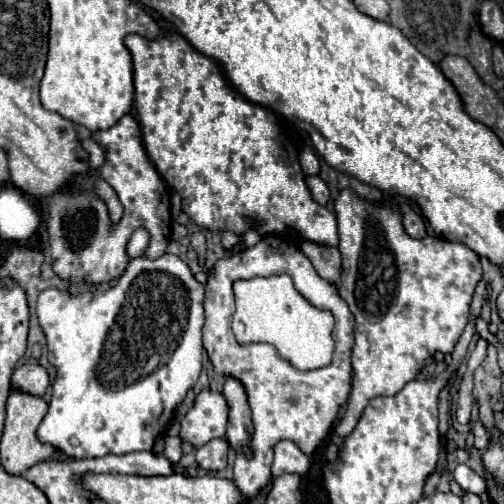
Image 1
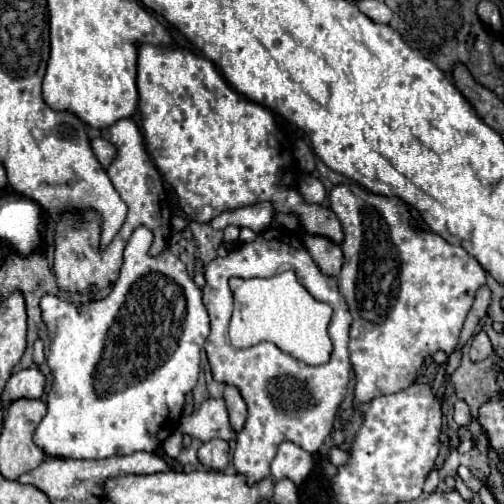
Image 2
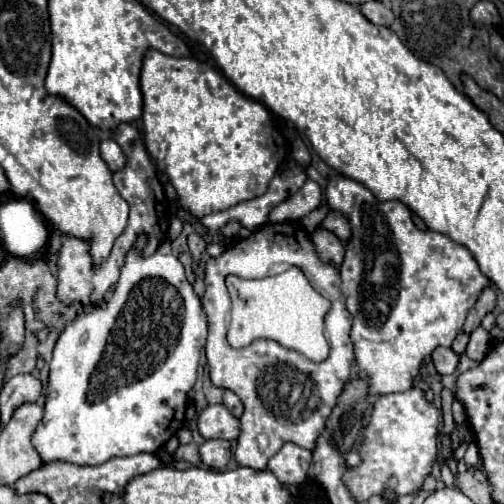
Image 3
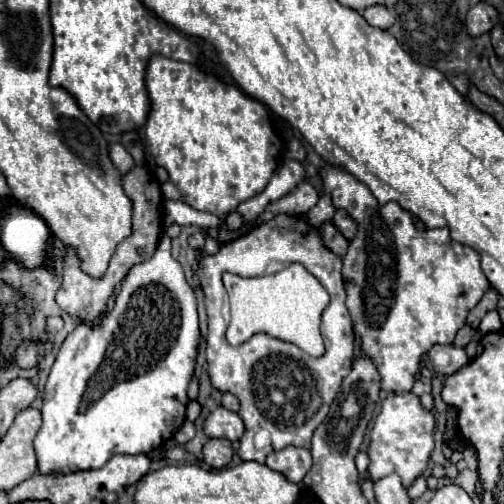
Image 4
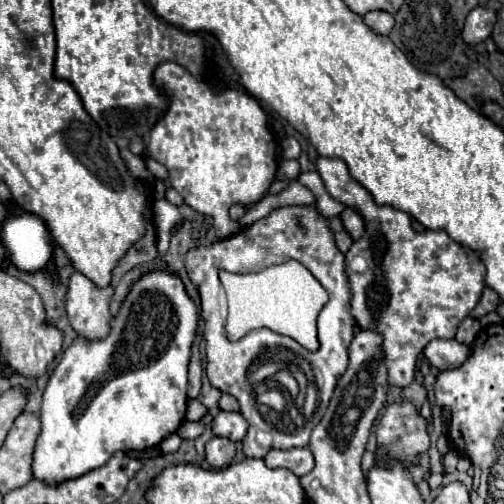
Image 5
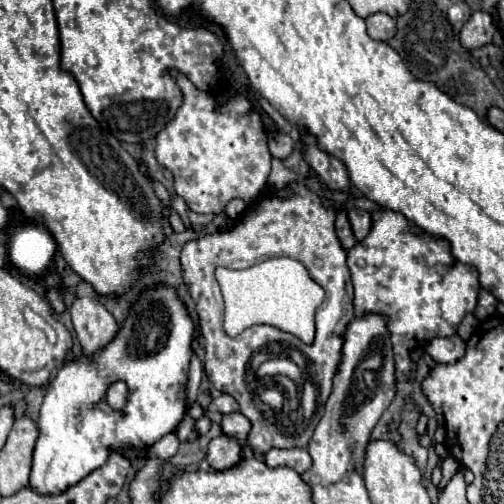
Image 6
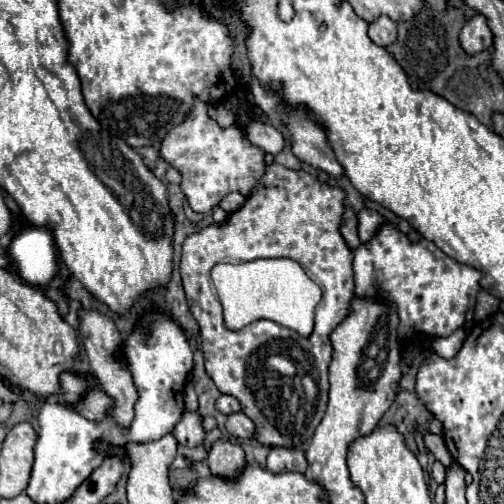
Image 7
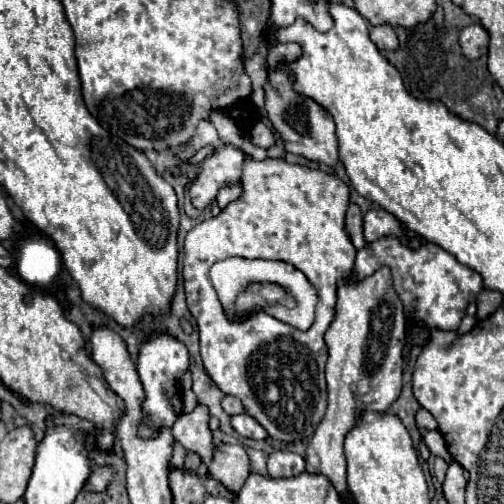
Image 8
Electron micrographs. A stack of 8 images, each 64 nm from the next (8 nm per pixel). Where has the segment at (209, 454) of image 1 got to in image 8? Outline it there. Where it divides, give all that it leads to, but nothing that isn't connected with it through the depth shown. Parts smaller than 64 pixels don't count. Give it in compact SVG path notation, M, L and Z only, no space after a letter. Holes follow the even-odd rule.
M220 444L208 464L208 474L220 480L228 490L236 492L252 470L246 450L240 444Z

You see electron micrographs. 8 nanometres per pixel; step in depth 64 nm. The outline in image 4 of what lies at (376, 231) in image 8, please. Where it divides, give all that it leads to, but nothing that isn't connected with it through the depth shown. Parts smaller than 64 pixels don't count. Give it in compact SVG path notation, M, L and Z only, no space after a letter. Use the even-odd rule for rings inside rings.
M336 210L330 222L332 222L340 232L342 232L344 238L352 240L352 238L356 236L356 222L354 222L354 220L344 212L344 210Z

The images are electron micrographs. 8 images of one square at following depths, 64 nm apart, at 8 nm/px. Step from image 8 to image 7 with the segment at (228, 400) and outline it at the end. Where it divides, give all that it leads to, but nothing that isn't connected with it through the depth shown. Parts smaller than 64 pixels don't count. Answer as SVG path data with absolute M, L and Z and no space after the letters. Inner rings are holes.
M220 396L216 400L216 410L220 410L222 414L234 414L234 412L240 412L240 402L234 398L234 396Z

